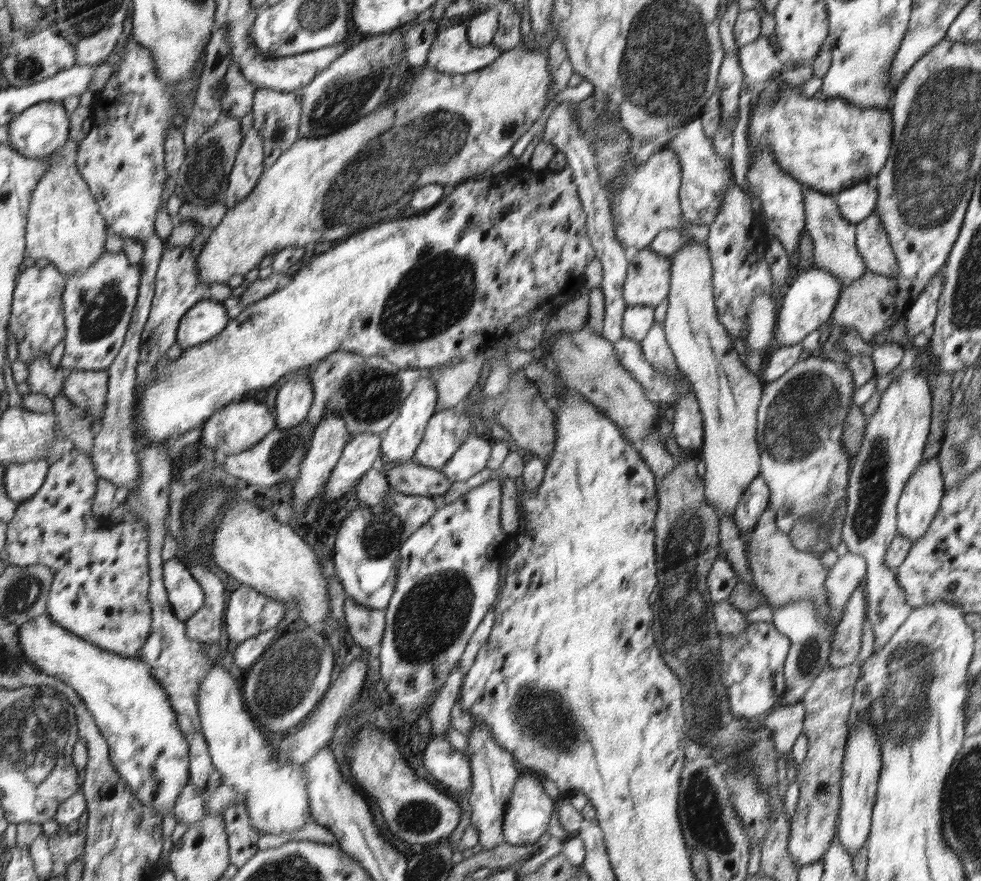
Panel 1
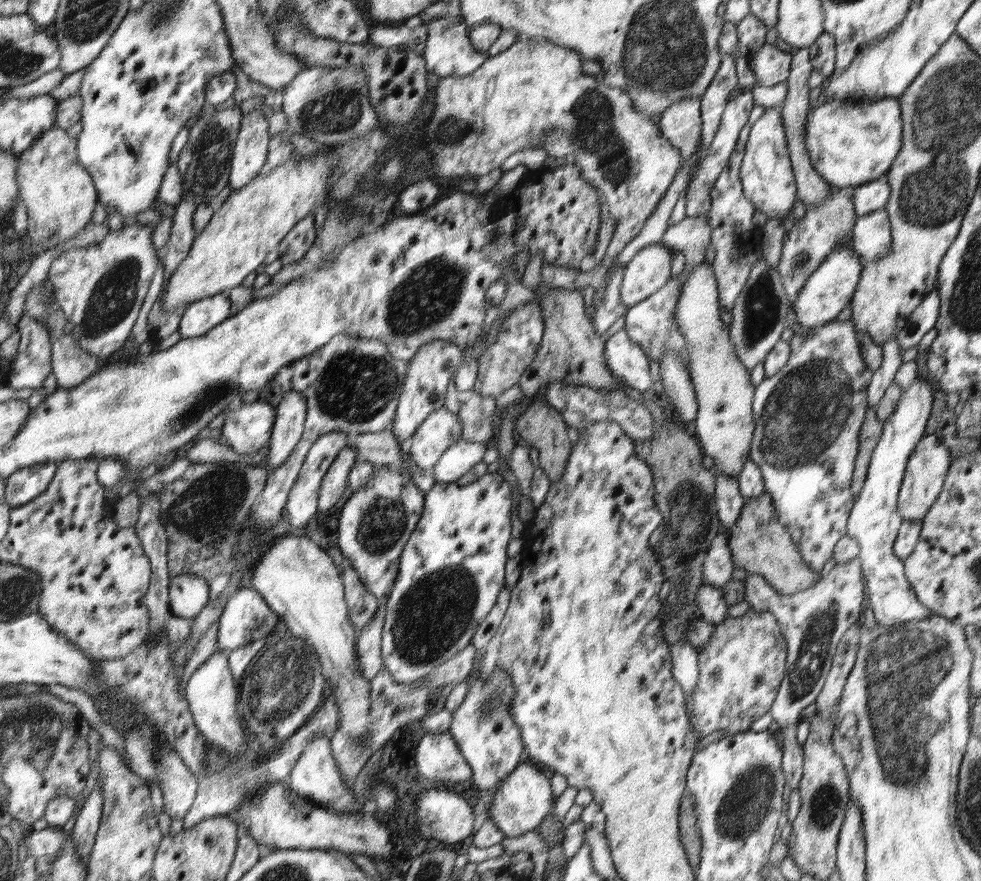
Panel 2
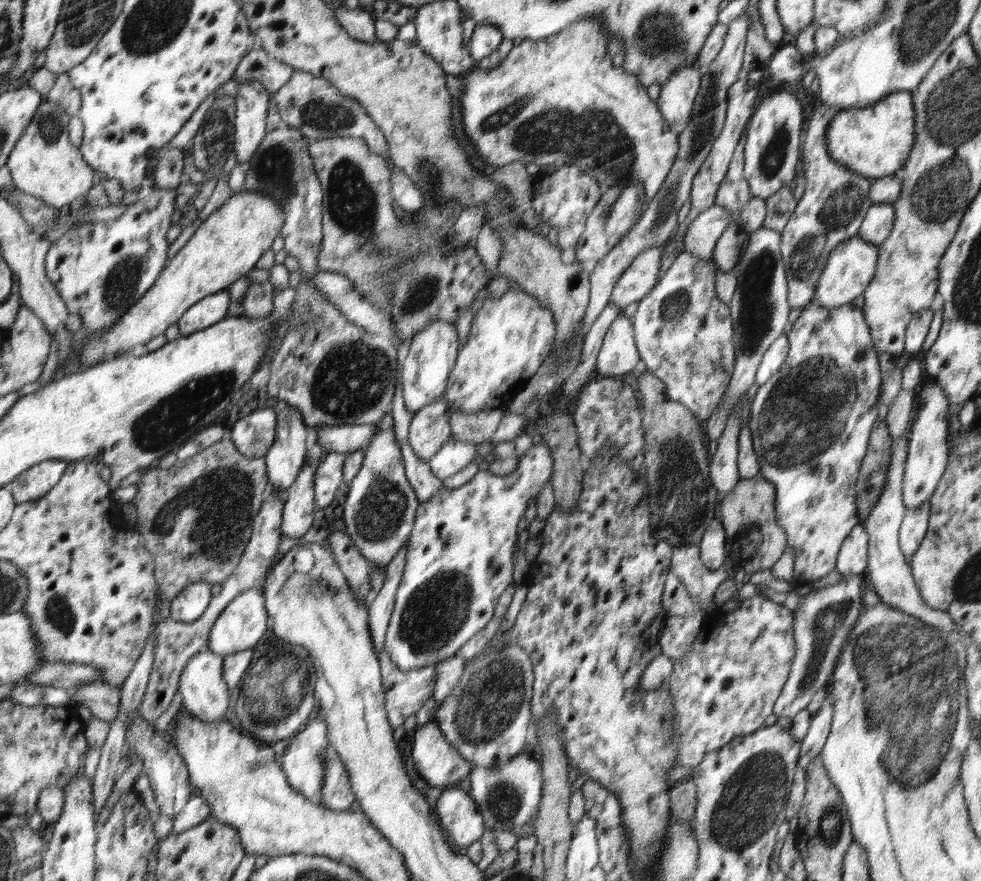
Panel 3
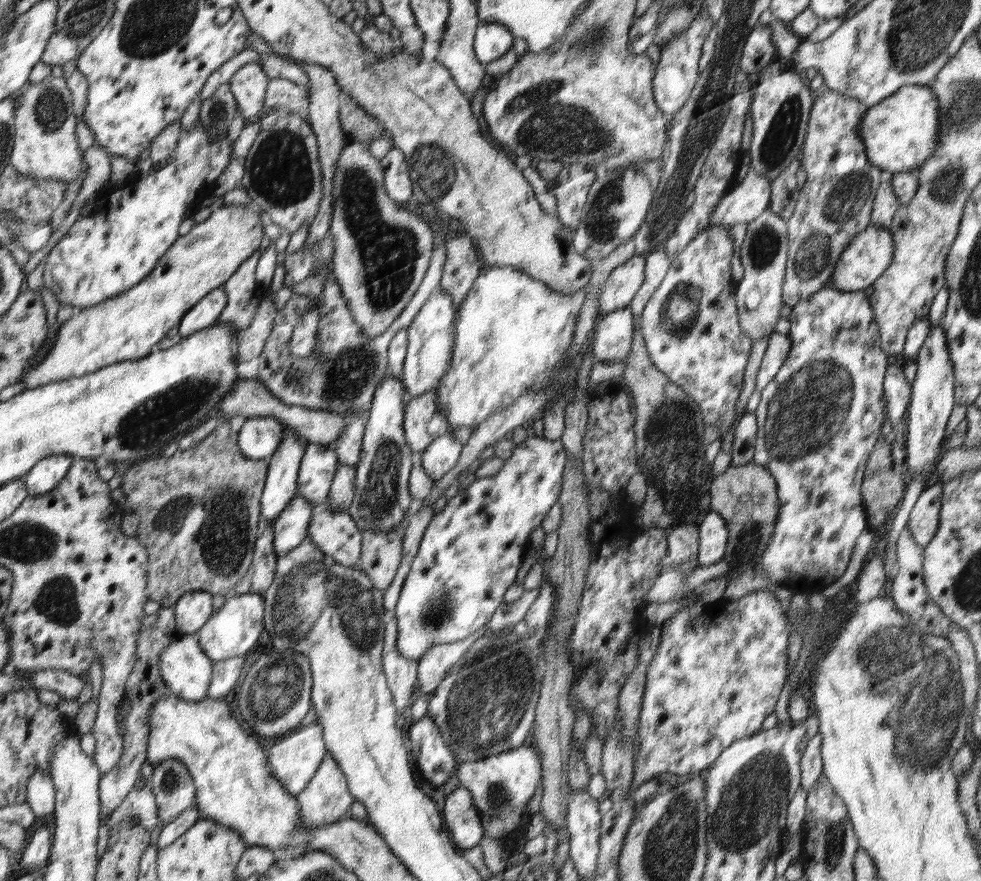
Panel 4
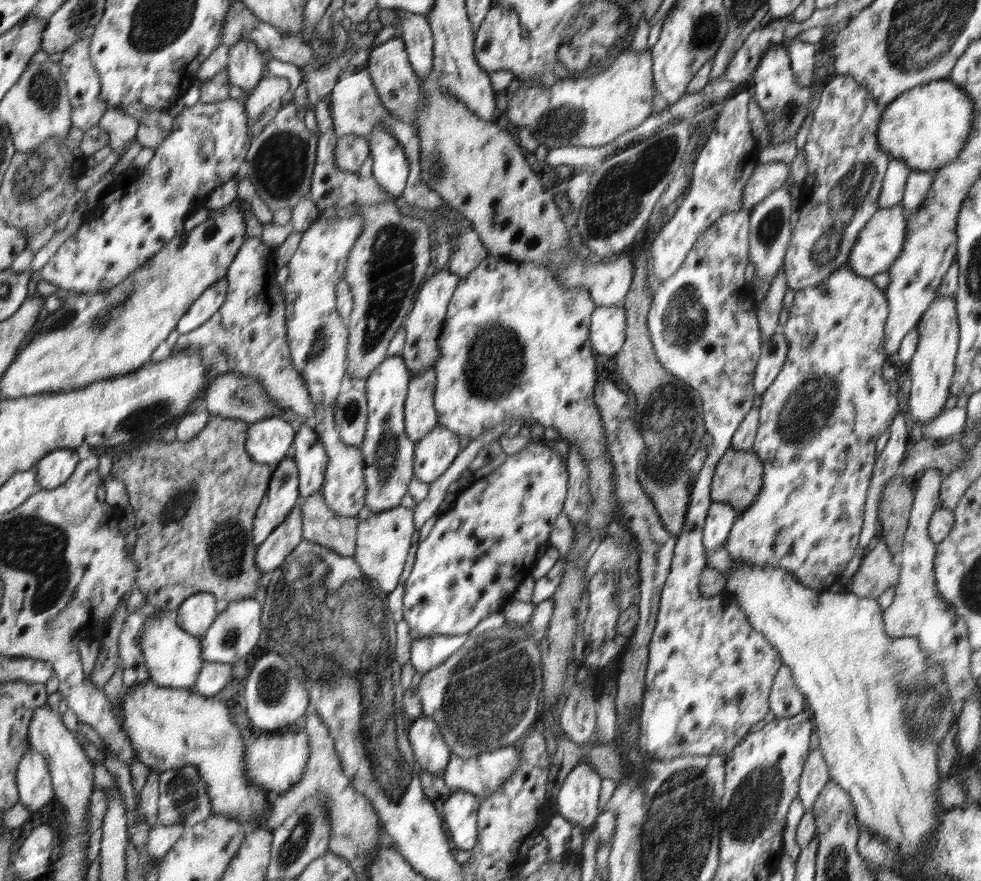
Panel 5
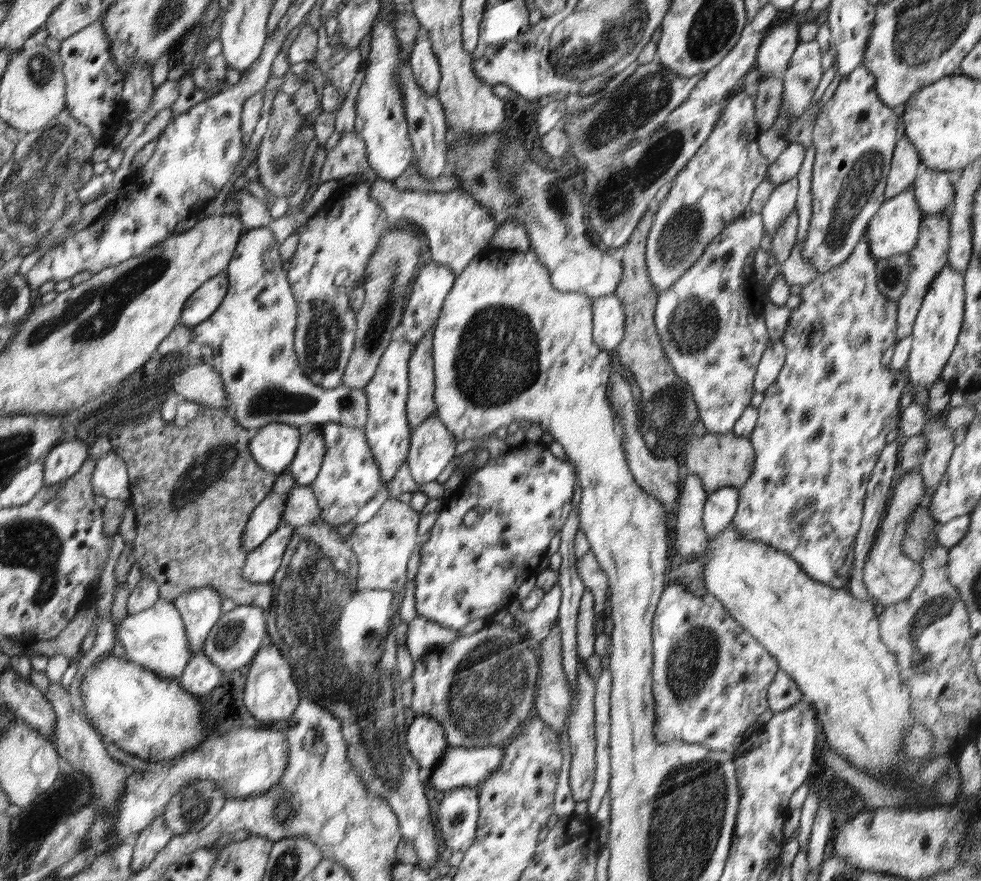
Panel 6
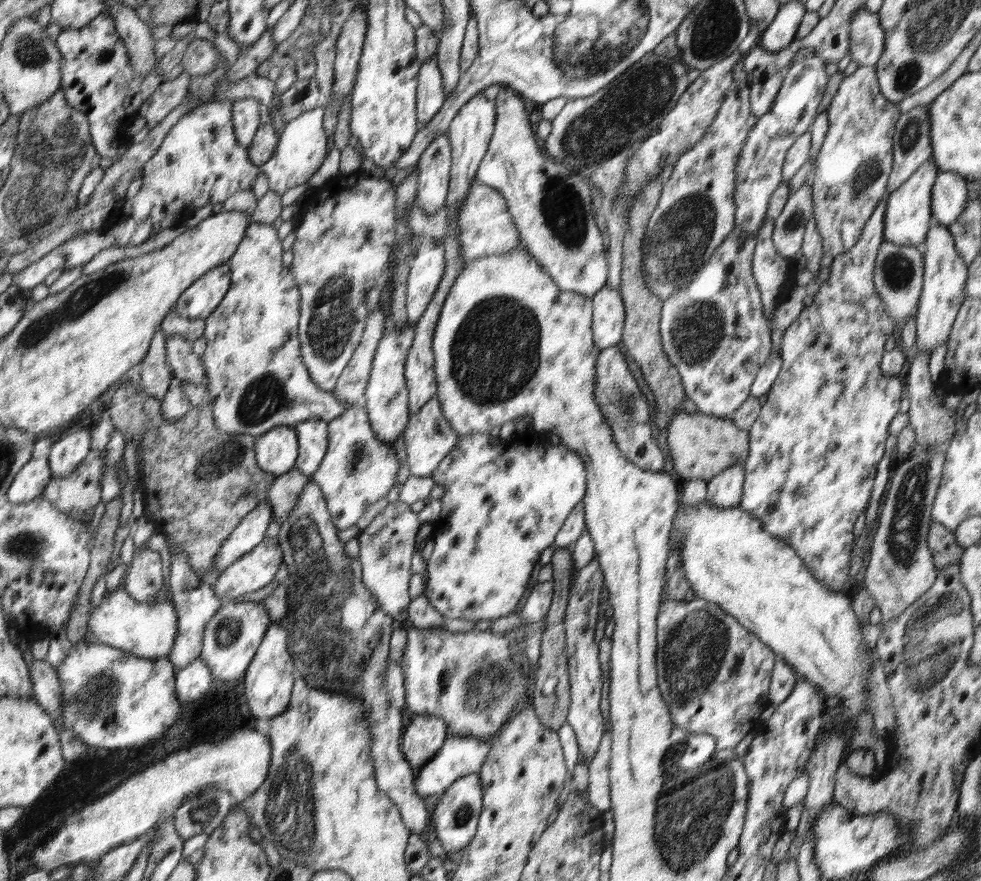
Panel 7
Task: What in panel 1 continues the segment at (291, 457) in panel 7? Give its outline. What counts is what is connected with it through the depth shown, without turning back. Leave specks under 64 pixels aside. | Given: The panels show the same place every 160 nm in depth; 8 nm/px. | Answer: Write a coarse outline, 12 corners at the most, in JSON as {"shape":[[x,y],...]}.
{"shape":[[243,399],[212,413],[200,440],[220,455],[262,441],[274,416]]}

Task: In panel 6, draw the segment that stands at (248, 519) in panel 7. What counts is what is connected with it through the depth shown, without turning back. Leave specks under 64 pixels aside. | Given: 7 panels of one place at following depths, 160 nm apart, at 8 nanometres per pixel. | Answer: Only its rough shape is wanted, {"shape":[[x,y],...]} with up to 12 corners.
{"shape":[[289,469],[257,506],[240,538],[259,548],[279,528],[295,483]]}

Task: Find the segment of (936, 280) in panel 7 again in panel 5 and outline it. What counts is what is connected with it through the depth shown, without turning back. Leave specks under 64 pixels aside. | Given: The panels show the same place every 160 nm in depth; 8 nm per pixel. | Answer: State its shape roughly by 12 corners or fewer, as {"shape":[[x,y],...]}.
{"shape":[[937,294],[916,325],[906,410],[945,408],[959,344],[955,296]]}

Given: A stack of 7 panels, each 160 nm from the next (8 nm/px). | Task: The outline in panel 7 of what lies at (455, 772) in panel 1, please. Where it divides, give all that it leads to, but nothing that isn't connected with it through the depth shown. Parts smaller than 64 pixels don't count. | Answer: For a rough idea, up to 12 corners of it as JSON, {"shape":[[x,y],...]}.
{"shape":[[418,716],[401,749],[416,774],[449,736],[438,716]]}

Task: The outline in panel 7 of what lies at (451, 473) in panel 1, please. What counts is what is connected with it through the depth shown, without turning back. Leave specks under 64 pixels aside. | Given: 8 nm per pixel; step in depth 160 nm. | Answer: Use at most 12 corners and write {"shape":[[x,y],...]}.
{"shape":[[433,397],[404,429],[412,476],[431,476],[459,434]]}

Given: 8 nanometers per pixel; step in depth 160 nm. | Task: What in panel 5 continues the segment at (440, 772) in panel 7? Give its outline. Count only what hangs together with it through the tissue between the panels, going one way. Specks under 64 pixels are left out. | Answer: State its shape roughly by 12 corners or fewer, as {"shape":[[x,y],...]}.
{"shape":[[510,746],[466,759],[452,754],[445,785],[483,801],[511,778]]}

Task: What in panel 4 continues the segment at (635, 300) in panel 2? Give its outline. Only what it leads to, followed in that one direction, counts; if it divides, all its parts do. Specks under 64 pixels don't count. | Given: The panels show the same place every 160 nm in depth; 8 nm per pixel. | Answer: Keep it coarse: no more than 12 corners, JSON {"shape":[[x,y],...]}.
{"shape":[[645,257],[610,273],[600,315],[630,306],[645,279]]}

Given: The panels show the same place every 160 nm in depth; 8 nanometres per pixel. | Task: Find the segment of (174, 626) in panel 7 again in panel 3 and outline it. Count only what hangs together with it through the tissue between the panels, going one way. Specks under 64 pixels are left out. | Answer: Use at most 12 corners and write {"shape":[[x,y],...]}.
{"shape":[[204,649],[184,667],[182,708],[202,722],[228,710],[224,656]]}

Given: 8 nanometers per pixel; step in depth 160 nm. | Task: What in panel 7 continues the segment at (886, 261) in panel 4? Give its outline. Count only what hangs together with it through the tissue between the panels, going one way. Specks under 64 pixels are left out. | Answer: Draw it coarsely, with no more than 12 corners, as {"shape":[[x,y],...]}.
{"shape":[[930,158],[889,196],[883,240],[921,247],[933,223]]}

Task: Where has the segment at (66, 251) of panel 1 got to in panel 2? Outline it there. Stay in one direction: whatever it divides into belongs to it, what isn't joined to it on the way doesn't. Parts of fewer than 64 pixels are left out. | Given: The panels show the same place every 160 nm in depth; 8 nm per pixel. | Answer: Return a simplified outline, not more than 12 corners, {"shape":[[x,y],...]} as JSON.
{"shape":[[54,124],[18,154],[31,244],[86,228],[99,196]]}

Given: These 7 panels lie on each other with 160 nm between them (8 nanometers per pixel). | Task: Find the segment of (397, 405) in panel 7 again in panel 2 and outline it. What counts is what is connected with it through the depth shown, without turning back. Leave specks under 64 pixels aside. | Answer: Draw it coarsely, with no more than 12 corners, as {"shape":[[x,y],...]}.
{"shape":[[375,472],[343,506],[342,557],[380,598],[421,520],[426,492]]}

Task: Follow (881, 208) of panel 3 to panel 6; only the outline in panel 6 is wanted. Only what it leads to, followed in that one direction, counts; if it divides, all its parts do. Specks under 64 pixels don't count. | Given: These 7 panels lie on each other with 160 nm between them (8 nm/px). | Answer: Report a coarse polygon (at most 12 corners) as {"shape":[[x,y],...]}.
{"shape":[[900,132],[884,201],[913,184],[921,160]]}

